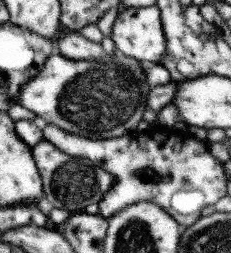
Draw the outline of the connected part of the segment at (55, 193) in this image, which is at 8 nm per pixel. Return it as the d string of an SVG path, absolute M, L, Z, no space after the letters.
M44 138L31 147L31 154L38 169L46 201L52 208L68 210L70 215L85 213L87 205L98 204L111 185L112 177L98 165L83 157L66 155Z

